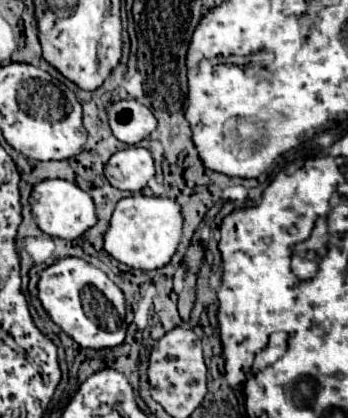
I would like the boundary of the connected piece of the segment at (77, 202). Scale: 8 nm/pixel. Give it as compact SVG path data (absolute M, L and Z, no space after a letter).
M42 180L32 188L30 194L30 208L36 218L38 228L52 236L52 238L64 238L64 240L74 240L78 238L86 228L96 224L96 212L94 212L94 202L92 198L80 190L76 184L68 180Z

